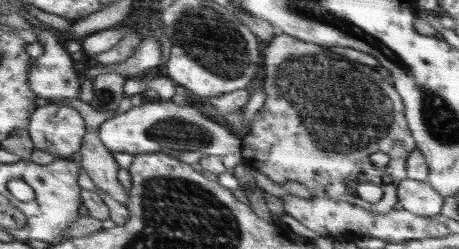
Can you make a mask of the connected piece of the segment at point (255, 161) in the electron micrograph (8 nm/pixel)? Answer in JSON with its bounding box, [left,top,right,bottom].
[240,33,416,214]

